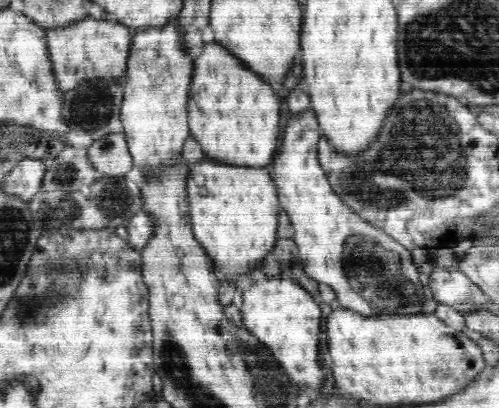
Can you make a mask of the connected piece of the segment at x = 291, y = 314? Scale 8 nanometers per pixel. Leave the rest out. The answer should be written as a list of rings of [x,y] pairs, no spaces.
[[[287,275],[280,278],[265,276],[244,288],[240,312],[244,327],[274,353],[294,383],[308,389],[320,389],[324,385],[326,373],[318,363],[322,311],[304,287]]]

